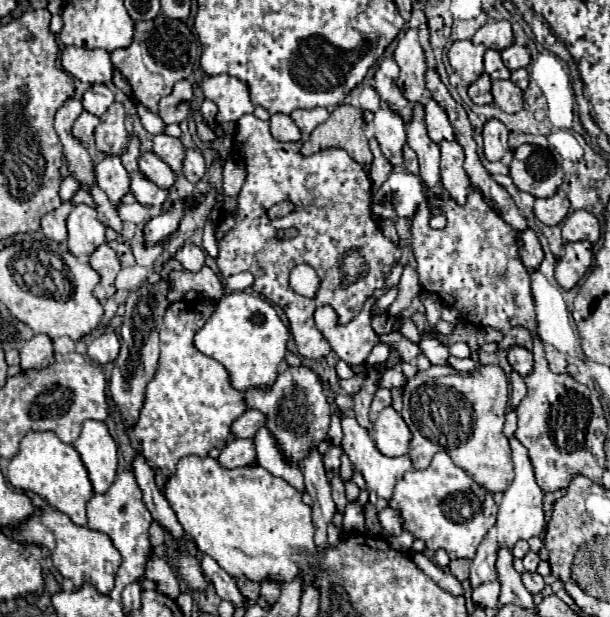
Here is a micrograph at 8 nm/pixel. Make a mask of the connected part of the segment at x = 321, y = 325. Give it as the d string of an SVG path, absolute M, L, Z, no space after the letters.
M397 263L392 268L389 277L386 279L386 286L382 289L376 290L373 295L366 300L362 312L360 312L356 318L352 318L348 324L340 324L340 322L338 322L338 314L336 314L336 310L331 306L324 305L315 310L314 321L316 326L318 326L318 330L324 334L324 338L328 340L328 344L332 346L332 350L338 354L338 358L342 358L344 362L348 362L350 366L360 366L360 364L364 364L364 360L368 358L370 350L372 350L374 344L380 340L378 334L376 334L376 332L372 330L372 326L370 326L370 320L372 320L370 308L372 308L374 300L378 300L378 298L384 295L390 288L392 288L392 286L398 284L403 269L404 267Z

